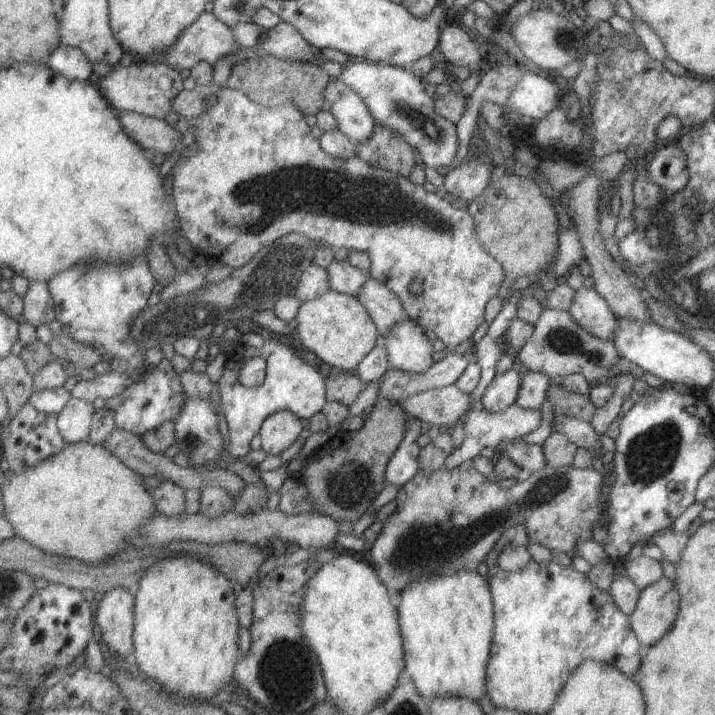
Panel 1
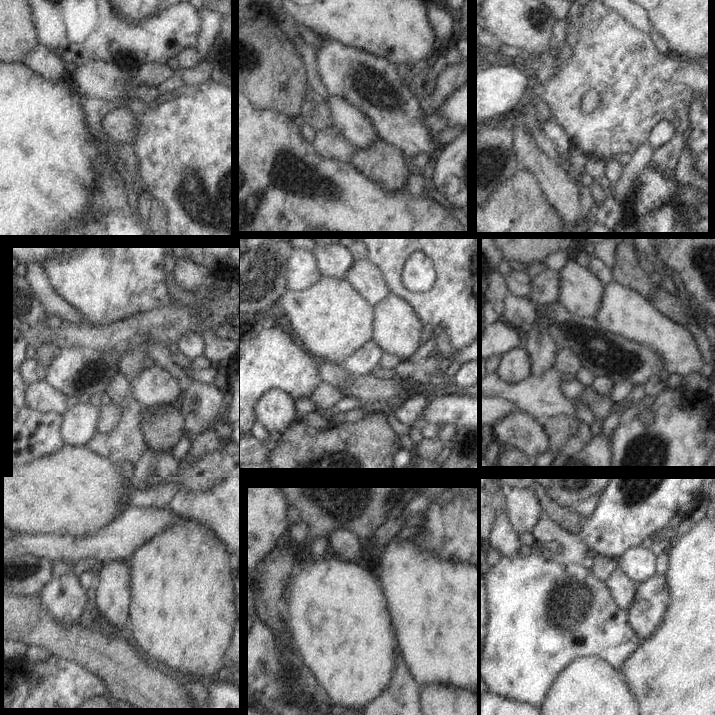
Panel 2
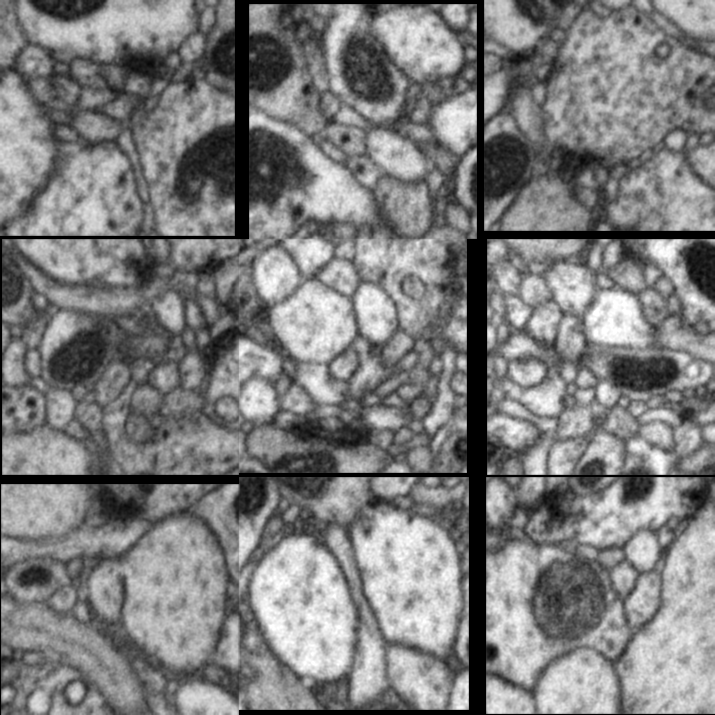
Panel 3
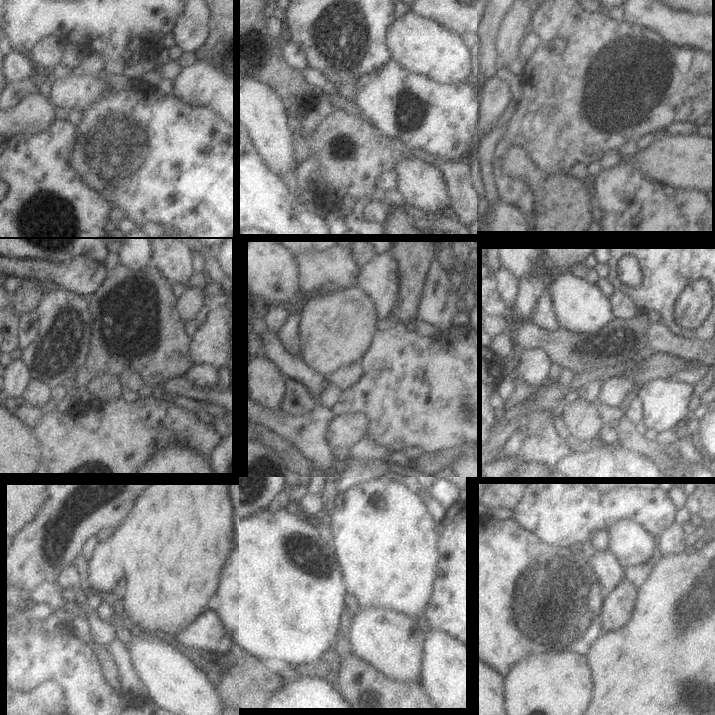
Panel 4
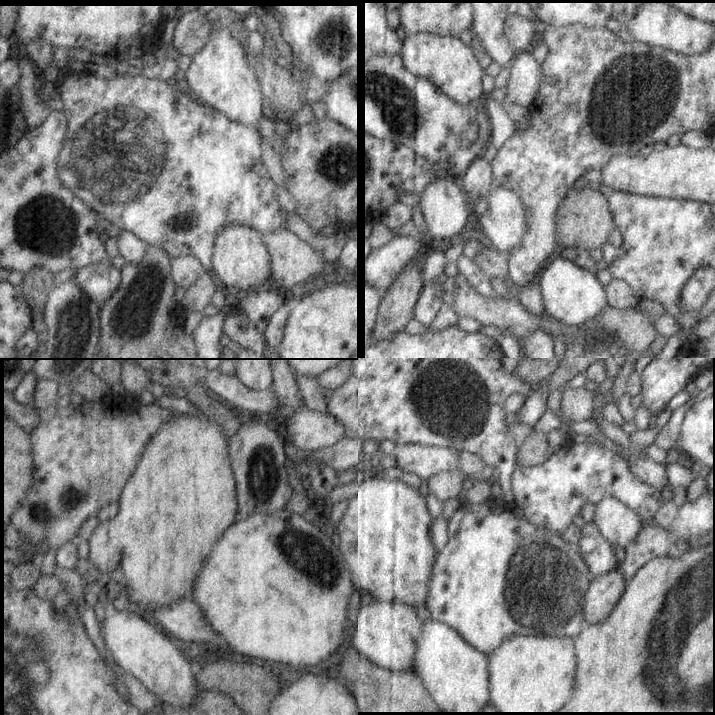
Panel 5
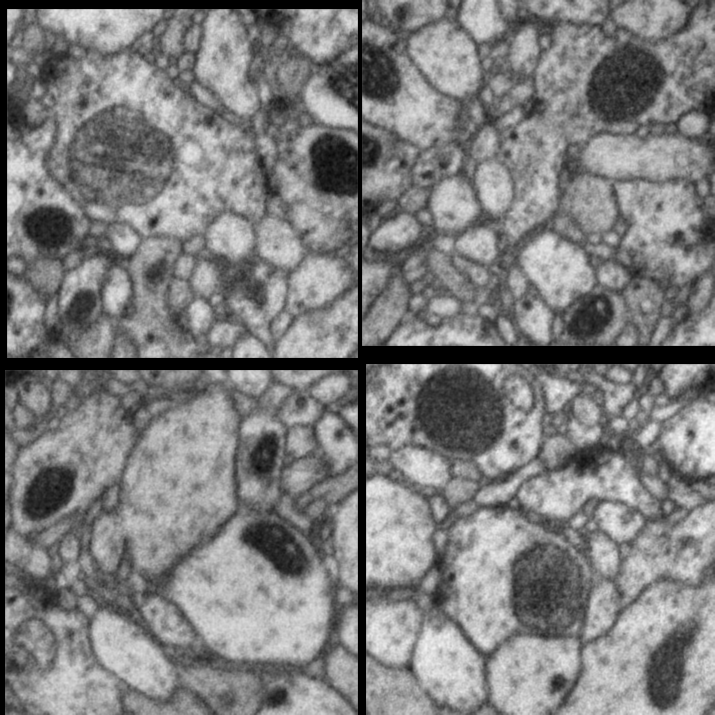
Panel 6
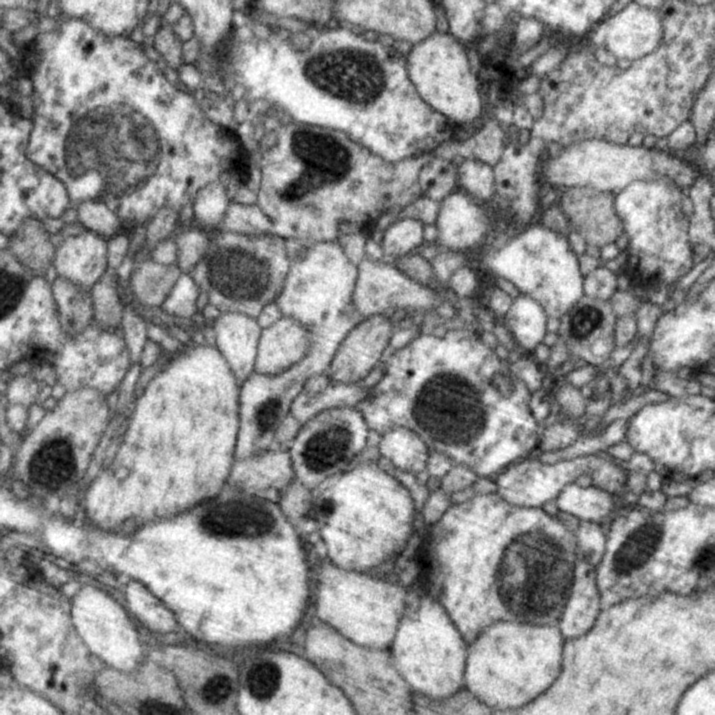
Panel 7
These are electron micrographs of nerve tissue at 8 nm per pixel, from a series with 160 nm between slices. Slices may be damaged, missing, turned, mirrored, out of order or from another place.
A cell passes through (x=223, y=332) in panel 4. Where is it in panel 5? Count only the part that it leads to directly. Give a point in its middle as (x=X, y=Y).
(x=206, y=337)

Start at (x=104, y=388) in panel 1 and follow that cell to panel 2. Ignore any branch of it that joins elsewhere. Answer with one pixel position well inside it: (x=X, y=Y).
(x=153, y=386)

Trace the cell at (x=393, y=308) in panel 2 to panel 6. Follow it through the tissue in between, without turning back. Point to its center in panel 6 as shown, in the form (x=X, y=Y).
(x=397, y=234)

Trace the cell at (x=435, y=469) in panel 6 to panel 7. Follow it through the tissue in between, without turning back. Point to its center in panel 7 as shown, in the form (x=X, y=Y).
(x=401, y=446)

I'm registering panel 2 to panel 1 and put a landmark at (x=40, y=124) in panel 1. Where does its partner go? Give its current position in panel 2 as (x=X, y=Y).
(x=32, y=120)

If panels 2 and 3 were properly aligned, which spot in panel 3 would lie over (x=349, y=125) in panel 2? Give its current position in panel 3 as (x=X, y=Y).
(x=369, y=137)

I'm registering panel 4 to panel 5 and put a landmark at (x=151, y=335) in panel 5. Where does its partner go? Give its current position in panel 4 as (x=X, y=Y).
(x=145, y=325)

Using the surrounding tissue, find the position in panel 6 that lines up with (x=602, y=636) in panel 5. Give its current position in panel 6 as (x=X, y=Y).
(x=613, y=645)

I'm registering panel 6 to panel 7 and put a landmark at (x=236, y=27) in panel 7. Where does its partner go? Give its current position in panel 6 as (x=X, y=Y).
(x=242, y=35)

